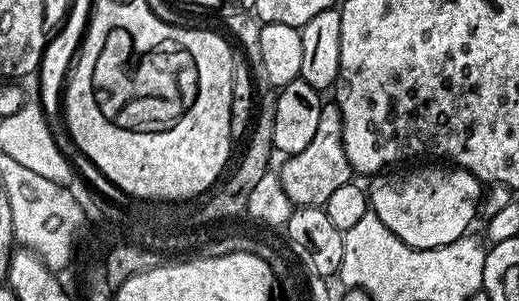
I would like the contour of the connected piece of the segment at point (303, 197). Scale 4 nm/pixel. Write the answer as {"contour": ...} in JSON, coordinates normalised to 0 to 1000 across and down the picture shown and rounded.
{"contour":[[[626,342],[618,352],[615,412],[607,432],[607,462],[584,488],[584,502],[559,508],[538,558],[545,635],[565,671],[566,684],[615,681],[624,684],[630,661],[653,621],[674,611],[682,568],[672,548],[669,502],[661,502],[661,409],[657,375],[647,346]]]}

